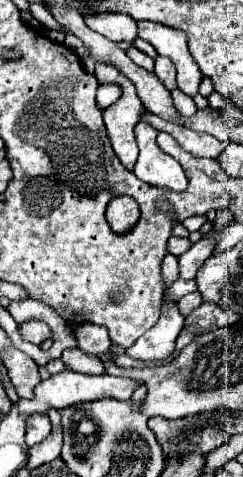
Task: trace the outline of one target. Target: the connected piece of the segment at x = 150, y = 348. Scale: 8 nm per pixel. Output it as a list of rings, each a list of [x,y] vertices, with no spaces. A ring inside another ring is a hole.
[[[176,302],[162,304],[162,314],[156,326],[144,332],[134,346],[126,350],[130,358],[136,360],[162,360],[174,352],[174,342],[184,326],[184,316],[180,316]]]

